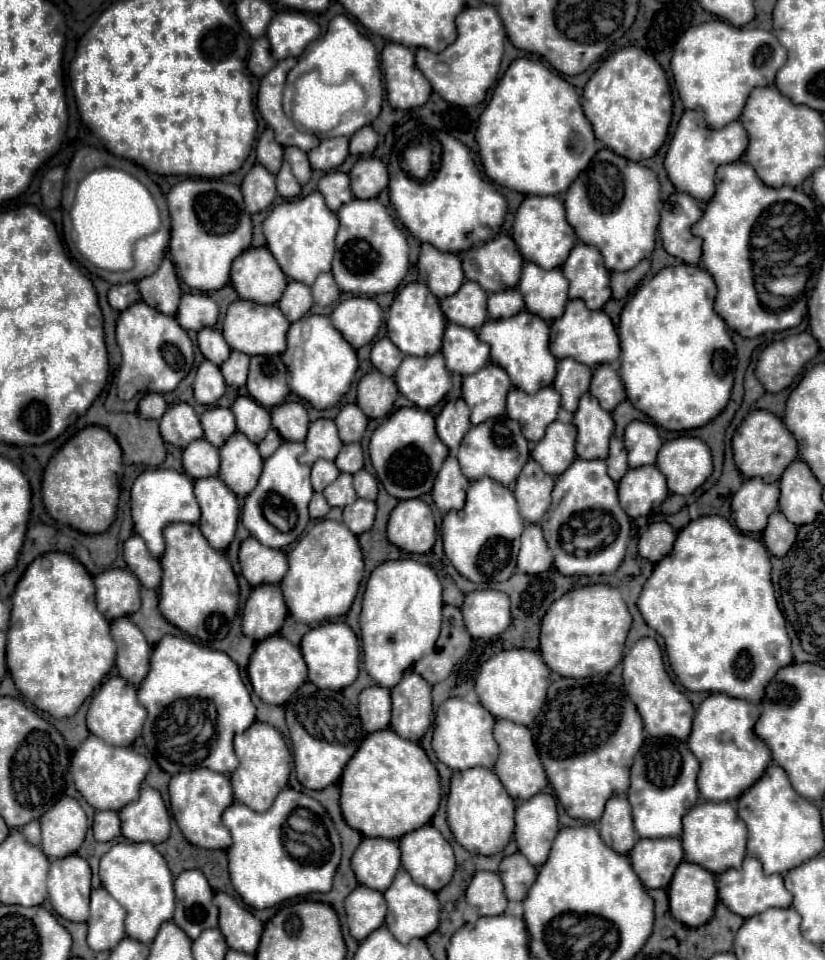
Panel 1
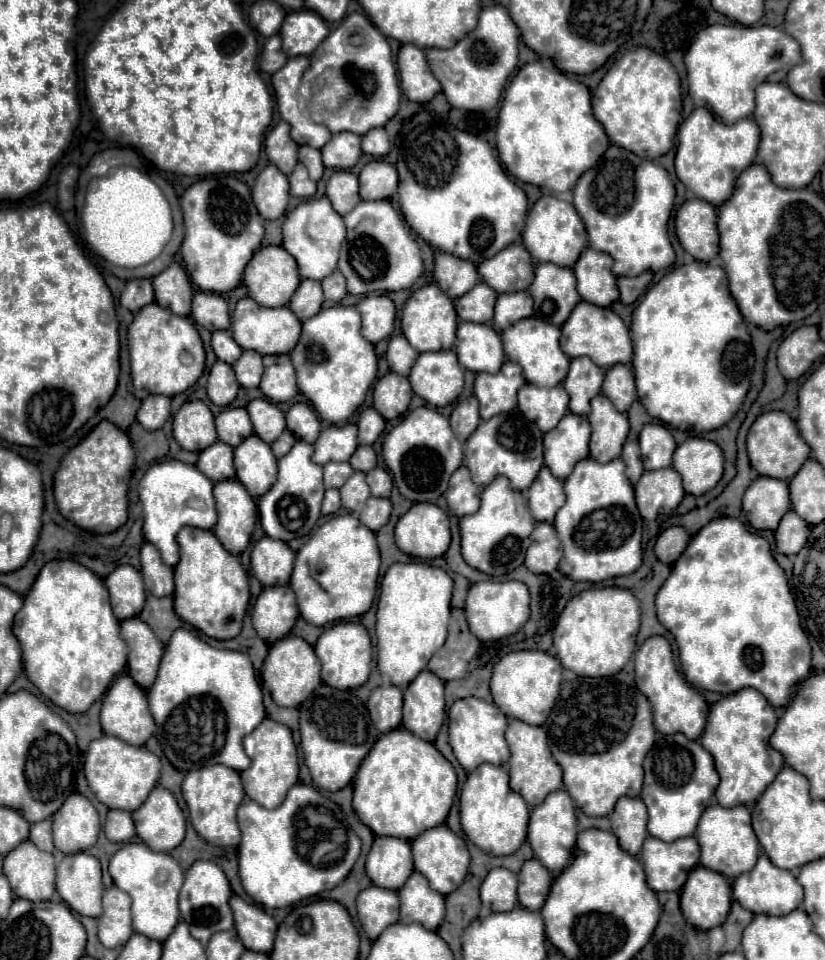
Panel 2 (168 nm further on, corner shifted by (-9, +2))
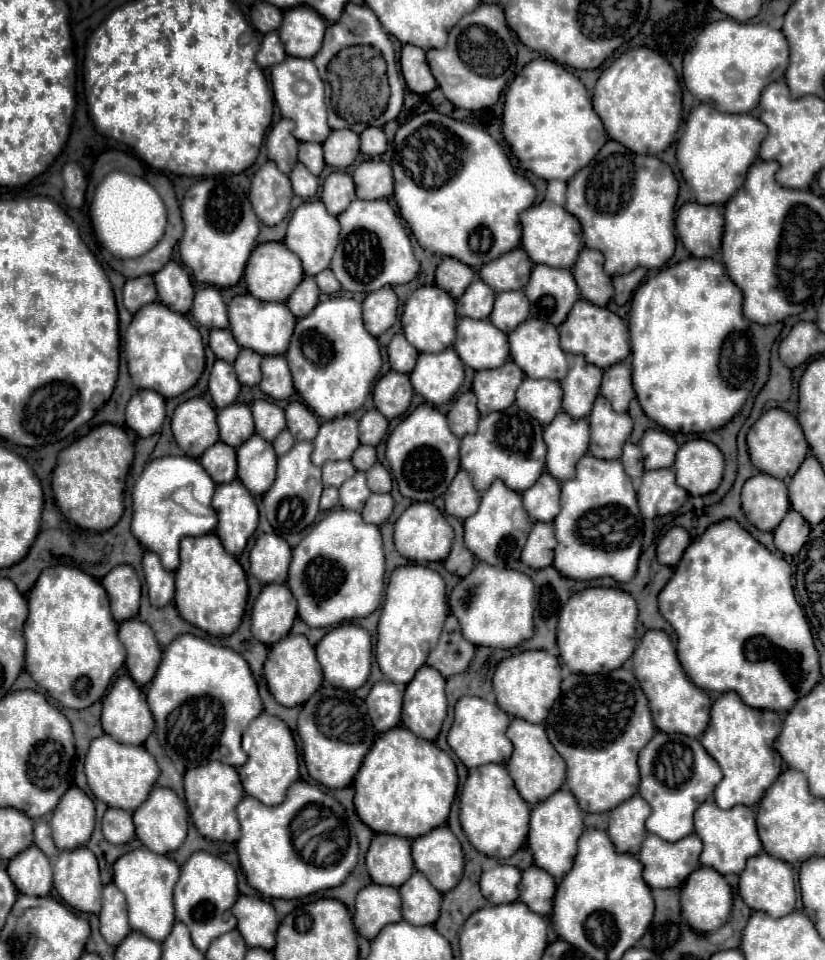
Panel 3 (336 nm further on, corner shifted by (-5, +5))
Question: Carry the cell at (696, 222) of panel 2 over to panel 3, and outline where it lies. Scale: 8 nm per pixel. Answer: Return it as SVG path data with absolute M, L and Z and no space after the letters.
M683 204L677 212L675 228L683 246L695 258L715 256L721 250L723 234L723 214L721 206L699 206Z

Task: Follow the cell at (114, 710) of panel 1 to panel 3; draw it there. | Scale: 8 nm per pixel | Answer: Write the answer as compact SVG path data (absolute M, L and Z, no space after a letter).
M127 674L119 676L109 688L109 694L103 698L101 726L105 734L111 734L113 738L119 738L119 742L127 742L133 746L141 746L147 740L147 736L153 732L155 722L151 718L151 710L145 700L145 692Z

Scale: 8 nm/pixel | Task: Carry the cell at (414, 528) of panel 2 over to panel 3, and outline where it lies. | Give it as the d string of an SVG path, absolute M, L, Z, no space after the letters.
M413 502L395 522L395 548L401 556L415 562L445 560L453 542L453 528L431 502Z

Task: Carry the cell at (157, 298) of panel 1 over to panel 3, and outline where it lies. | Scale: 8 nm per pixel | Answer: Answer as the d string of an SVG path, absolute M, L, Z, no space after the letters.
M167 262L163 270L159 270L155 276L155 286L159 292L159 300L171 308L173 312L189 312L193 302L193 284L183 266L177 262Z

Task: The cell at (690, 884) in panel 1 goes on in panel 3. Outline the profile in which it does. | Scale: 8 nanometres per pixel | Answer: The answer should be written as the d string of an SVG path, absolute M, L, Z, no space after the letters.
M701 866L695 872L691 872L685 886L681 888L681 916L699 934L707 934L721 928L729 918L731 904L733 904L731 886L717 870L711 870L707 866Z

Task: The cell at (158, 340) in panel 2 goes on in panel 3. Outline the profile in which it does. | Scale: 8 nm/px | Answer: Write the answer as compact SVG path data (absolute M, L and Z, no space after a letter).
M161 302L143 306L125 332L125 356L135 388L149 388L165 398L173 398L189 390L205 368L203 340L197 328L183 316L167 310Z

